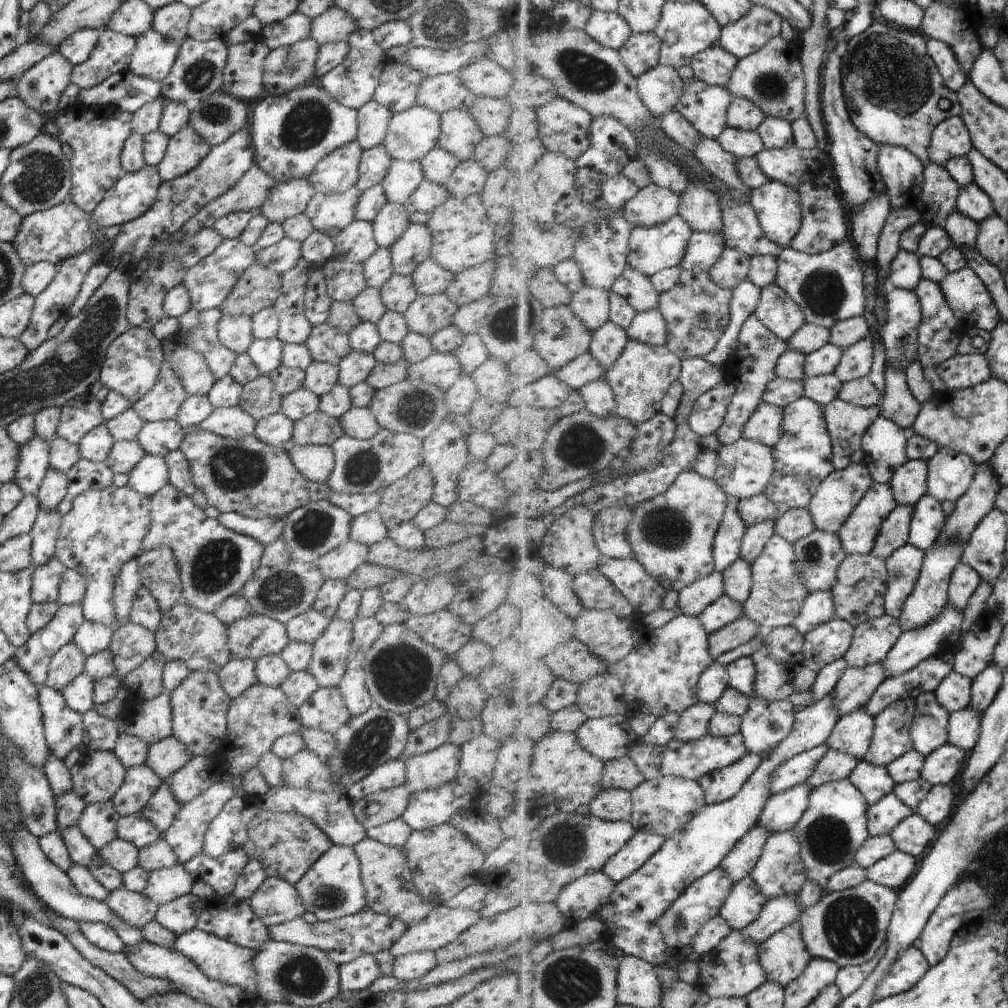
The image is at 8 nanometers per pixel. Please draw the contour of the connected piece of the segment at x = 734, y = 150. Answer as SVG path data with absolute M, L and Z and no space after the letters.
M728 125L719 138L720 144L737 157L757 157L766 150L763 136L756 131L747 131Z

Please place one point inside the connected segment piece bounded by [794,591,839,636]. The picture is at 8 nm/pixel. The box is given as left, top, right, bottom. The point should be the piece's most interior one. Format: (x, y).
(820, 608)

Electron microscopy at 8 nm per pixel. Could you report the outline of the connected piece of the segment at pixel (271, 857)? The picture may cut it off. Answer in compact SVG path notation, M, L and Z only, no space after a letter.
M294 810L285 813L260 811L249 824L247 835L243 849L249 860L258 861L268 878L281 878L291 885L296 884L333 845L330 838L310 818Z

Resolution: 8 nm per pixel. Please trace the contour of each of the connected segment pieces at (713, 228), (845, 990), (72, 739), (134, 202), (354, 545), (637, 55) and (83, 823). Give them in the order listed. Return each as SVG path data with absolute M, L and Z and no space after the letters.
M691 180L686 194L681 198L681 215L690 222L694 232L723 234L725 222L719 196L716 196L706 184Z
M888 938L884 942L884 946L878 950L878 954L862 966L850 966L844 969L841 969L839 972L839 979L837 980L838 988L842 991L842 996L844 998L850 998L854 992L858 992L864 982L872 976L872 972L878 968L880 962L882 962L883 956L888 950Z
M41 686L37 689L44 736L50 753L58 760L64 760L70 752L87 752L84 737L83 718L74 712L61 691Z
M148 165L136 172L125 173L104 194L104 198L91 215L92 221L96 222L99 228L110 228L115 225L122 226L122 224L140 218L144 213L148 212L149 208L152 208L161 184L162 182L156 168Z
M349 539L314 562L323 580L345 581L361 564L367 562L368 547Z
M655 32L634 33L619 51L624 64L636 78L648 74L661 63L661 40Z
M111 800L87 803L84 812L78 819L77 827L92 843L92 846L99 851L111 840L118 837L116 826L120 817Z

